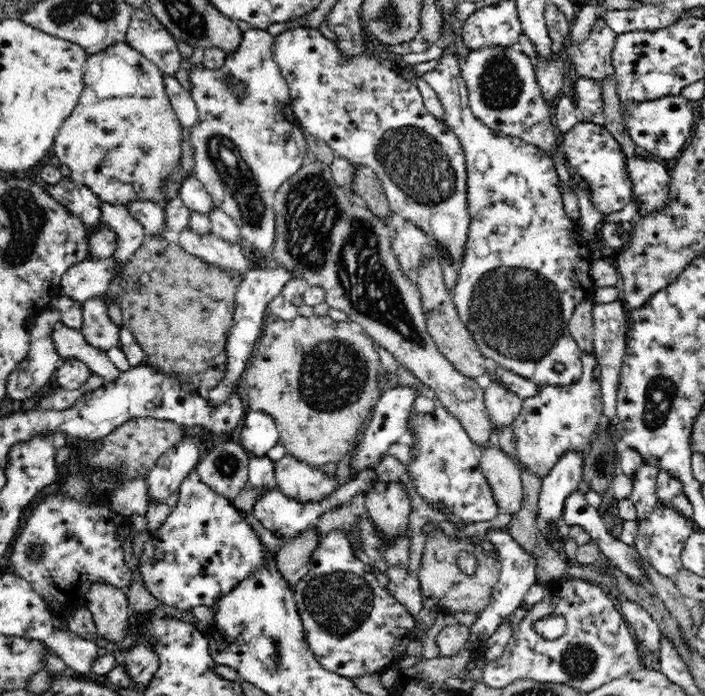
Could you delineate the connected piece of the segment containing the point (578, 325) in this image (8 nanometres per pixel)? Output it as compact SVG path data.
M586 300L575 306L570 318L569 331L583 353L594 353L593 302Z

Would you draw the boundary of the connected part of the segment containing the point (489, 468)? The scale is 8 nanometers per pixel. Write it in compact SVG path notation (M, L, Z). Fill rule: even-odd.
M497 447L482 448L479 453L480 470L490 483L499 513L510 515L520 511L523 502L523 484L519 467L506 453Z

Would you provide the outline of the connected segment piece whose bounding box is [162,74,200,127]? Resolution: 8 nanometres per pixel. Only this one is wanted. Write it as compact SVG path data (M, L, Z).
M167 74L162 75L164 75L164 87L166 87L166 93L168 93L168 99L170 99L172 109L174 109L180 124L190 127L197 124L200 117L198 117L198 109L190 92L182 87L176 77Z

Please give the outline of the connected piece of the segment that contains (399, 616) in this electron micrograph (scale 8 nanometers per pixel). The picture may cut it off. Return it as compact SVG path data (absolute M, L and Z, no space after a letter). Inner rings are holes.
M332 531L328 532L328 534L320 540L309 560L309 571L307 572L307 575L302 577L302 580L299 580L298 584L293 588L294 599L297 604L299 617L303 622L306 641L310 644L310 648L315 654L315 658L318 659L318 662L322 665L323 669L349 679L358 678L358 676L370 676L370 674L381 675L383 671L395 664L397 659L406 656L408 644L417 638L414 634L415 618L401 602L398 602L385 587L380 585L380 582L376 579L376 574L372 569L373 567L369 563L366 564L358 559L351 546L351 542L342 531Z

